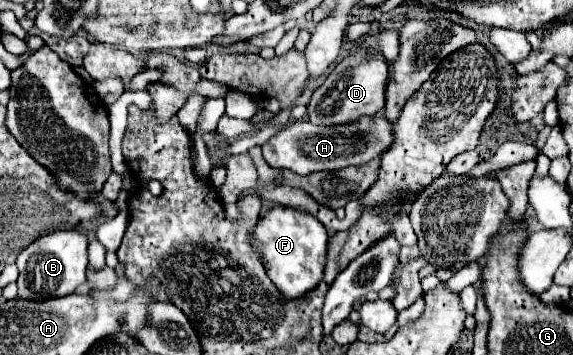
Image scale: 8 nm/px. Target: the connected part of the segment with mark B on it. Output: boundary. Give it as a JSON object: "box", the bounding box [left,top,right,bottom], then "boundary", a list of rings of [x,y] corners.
{"box":[16,231,88,301],"boundary":[[[54,231],[50,235],[38,237],[32,245],[28,245],[16,259],[20,269],[18,277],[18,297],[44,301],[54,297],[64,297],[76,293],[78,287],[86,285],[86,265],[88,265],[88,237],[78,231]]]}

